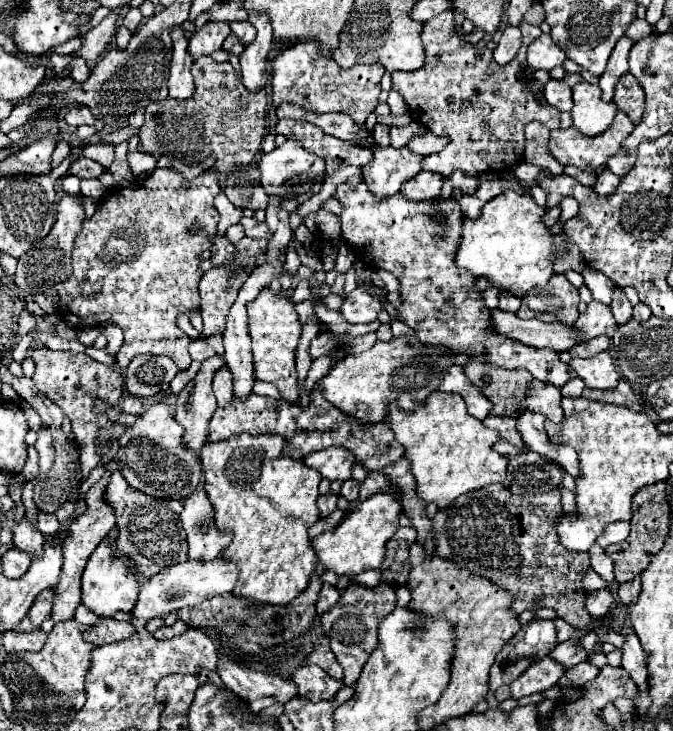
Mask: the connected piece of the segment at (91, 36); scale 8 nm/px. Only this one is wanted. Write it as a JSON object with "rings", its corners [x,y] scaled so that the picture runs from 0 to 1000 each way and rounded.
{"rings":[[[175,16],[160,19],[146,36],[140,36],[134,44],[125,47],[125,57],[122,57],[125,63],[110,74],[122,77],[125,82],[143,82],[158,68],[158,63],[166,57],[172,33],[175,33]]]}

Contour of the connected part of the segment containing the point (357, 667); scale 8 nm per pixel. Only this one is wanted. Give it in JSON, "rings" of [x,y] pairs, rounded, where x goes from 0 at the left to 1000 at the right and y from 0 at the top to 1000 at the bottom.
{"rings":[[[523,796],[511,807],[499,829],[493,829],[487,837],[475,843],[481,867],[490,873],[490,886],[511,914],[511,936],[532,933],[538,911],[544,908],[550,892],[562,881],[562,854],[585,834],[585,826],[588,826],[588,813],[579,799],[568,796],[562,799],[562,804],[541,804]]]}

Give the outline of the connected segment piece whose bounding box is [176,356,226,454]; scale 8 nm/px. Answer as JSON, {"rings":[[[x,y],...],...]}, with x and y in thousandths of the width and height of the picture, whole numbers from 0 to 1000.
{"rings":[[[330,487],[300,495],[291,517],[276,525],[262,547],[262,575],[273,583],[270,602],[291,621],[309,607],[309,580],[321,564],[321,544],[312,525],[318,509],[333,498]]]}

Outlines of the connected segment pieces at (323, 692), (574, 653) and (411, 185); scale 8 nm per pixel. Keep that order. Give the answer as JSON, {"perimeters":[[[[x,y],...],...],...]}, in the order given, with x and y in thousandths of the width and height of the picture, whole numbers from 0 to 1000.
{"perimeters":[[[[449,911],[437,919],[434,930],[440,933],[443,938],[443,949],[464,958],[464,960],[473,960],[473,958],[493,958],[490,949],[499,949],[508,938],[508,933],[490,927],[475,911]]],[[[844,876],[844,878],[829,878],[829,884],[823,884],[823,889],[814,897],[823,900],[823,906],[835,906],[838,914],[850,914],[868,906],[874,900],[874,892],[859,889],[853,884],[853,876]]],[[[621,235],[615,244],[603,246],[597,252],[597,268],[612,271],[612,274],[636,274],[648,271],[657,257],[657,241],[642,238],[642,235]]]]}

